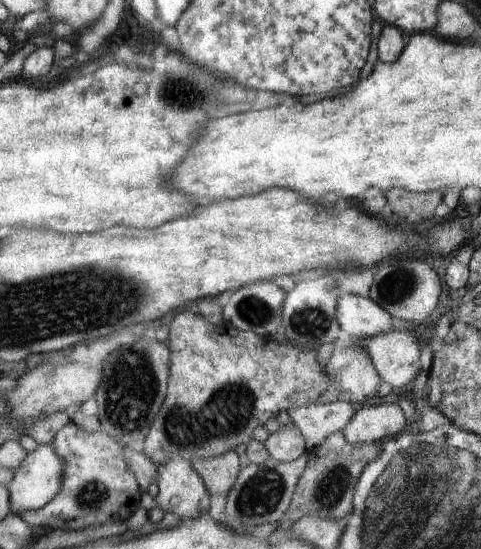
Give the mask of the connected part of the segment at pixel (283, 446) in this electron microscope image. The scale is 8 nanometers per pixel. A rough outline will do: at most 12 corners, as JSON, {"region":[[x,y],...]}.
{"region":[[290,422],[269,434],[265,448],[273,460],[297,460],[306,449]]}

